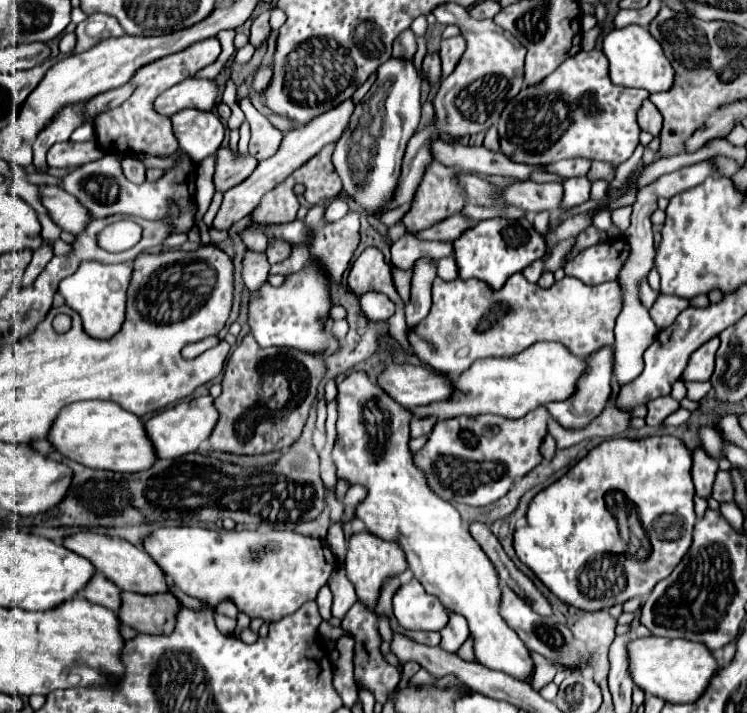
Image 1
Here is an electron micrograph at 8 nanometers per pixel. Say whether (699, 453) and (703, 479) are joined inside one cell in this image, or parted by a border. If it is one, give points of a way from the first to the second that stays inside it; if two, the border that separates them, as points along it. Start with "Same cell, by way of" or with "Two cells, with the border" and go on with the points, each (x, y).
Same cell, by way of (696, 467)

